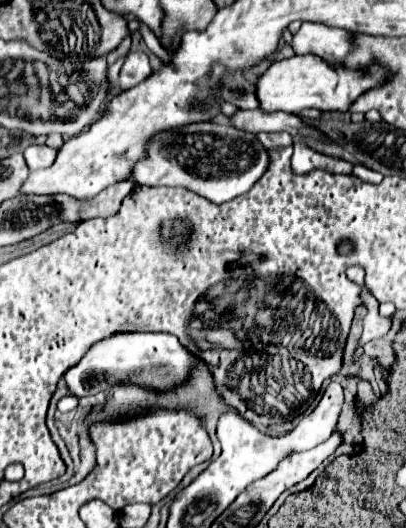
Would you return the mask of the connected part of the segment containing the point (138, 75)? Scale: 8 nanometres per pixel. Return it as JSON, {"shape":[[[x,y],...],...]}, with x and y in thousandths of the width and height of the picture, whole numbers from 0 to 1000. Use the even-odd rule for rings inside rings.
{"shape":[[[318,97],[308,108],[308,119],[298,127],[298,138],[293,138],[293,165],[298,165],[298,172],[323,169],[337,157],[347,157],[352,150],[362,150],[367,142],[372,142],[367,108],[352,97]]]}

